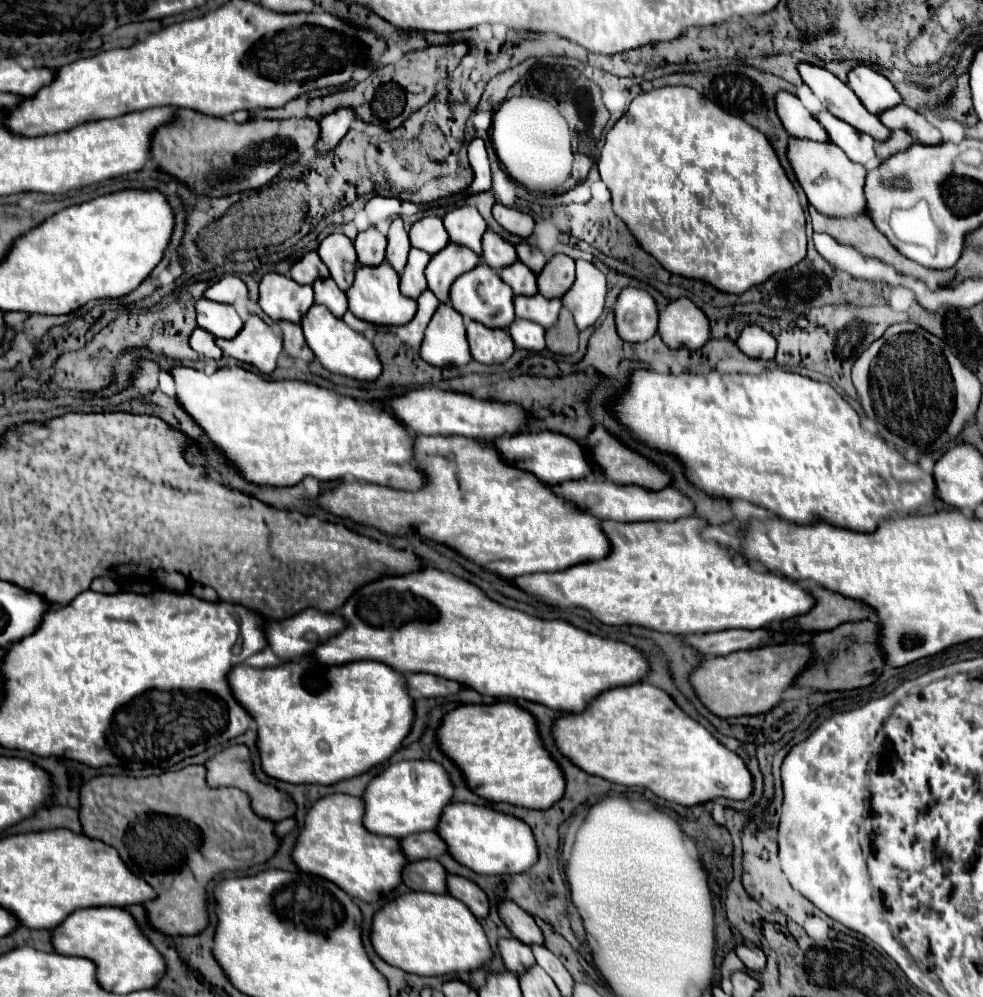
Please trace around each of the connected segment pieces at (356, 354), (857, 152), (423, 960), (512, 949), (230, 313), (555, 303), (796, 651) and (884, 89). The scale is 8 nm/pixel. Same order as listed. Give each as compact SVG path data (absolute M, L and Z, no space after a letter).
M312 305L306 311L306 315L302 317L300 325L304 329L304 337L306 337L308 347L312 349L312 353L316 355L316 359L322 363L324 369L338 373L338 375L364 379L364 381L372 381L380 375L382 365L380 365L380 359L376 355L374 345L370 341L366 341L366 337L362 333L356 333L342 319L334 317L324 305Z
M818 111L814 113L814 117L820 123L824 123L824 129L828 131L830 141L838 145L848 155L848 159L864 167L872 165L872 161L876 159L876 153L874 153L874 139L870 135L856 131L852 125L844 123L842 119L836 119L828 111Z
M422 891L400 895L374 915L372 945L384 961L416 975L470 973L494 957L484 927L464 903L452 895Z
M502 939L500 941L500 955L506 963L506 967L520 977L524 971L528 971L532 965L536 965L536 959L532 955L532 949L518 939Z
M200 299L196 303L196 313L198 313L198 325L216 337L232 339L240 333L242 325L244 325L244 321L236 313L236 309L228 303Z
M536 293L532 297L518 295L518 297L514 297L514 309L516 309L518 319L528 319L528 321L540 323L544 329L550 329L558 321L562 301L546 299L540 293Z
M784 643L768 645L750 651L734 651L726 657L710 657L690 675L690 681L702 703L718 717L740 717L768 713L782 703L782 695L808 669L814 659L810 645Z
M864 65L848 73L848 85L860 97L864 107L874 115L880 115L902 103L902 95L898 93L898 89L884 75Z

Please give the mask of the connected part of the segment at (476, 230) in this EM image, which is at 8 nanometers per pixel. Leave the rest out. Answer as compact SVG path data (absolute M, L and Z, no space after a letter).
M466 205L466 207L452 209L444 217L444 227L452 243L460 243L472 249L478 257L482 257L482 235L486 233L488 225L476 207Z

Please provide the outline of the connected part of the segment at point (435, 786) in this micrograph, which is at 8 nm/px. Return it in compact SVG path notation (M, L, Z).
M430 759L400 761L390 765L386 771L382 771L378 777L370 781L364 793L364 801L366 801L364 825L368 827L368 831L404 839L412 833L438 829L446 805L454 801L454 785L450 781L448 771L436 761Z

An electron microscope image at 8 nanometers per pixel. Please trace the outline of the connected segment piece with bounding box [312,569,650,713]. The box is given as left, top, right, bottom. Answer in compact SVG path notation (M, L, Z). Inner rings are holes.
M438 569L384 577L364 585L352 595L352 599L348 599L346 607L340 609L340 615L344 615L352 627L344 631L344 635L336 635L336 639L328 639L328 643L322 643L316 647L316 651L312 651L318 663L330 665L374 659L394 667L400 673L432 673L464 683L484 695L528 699L566 713L580 713L588 709L598 695L614 687L640 683L650 673L650 661L638 647L588 633L564 619L542 621L540 617L524 611L504 607L502 603L490 599L474 583Z

